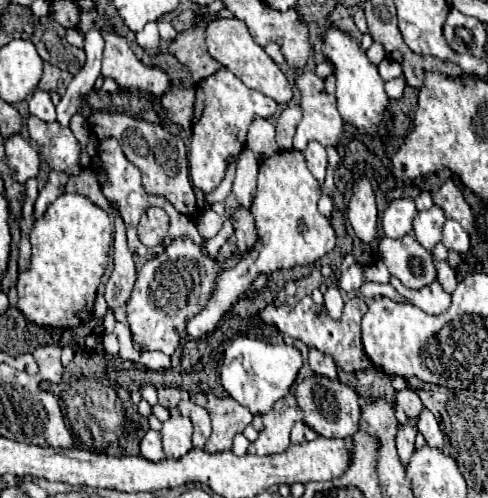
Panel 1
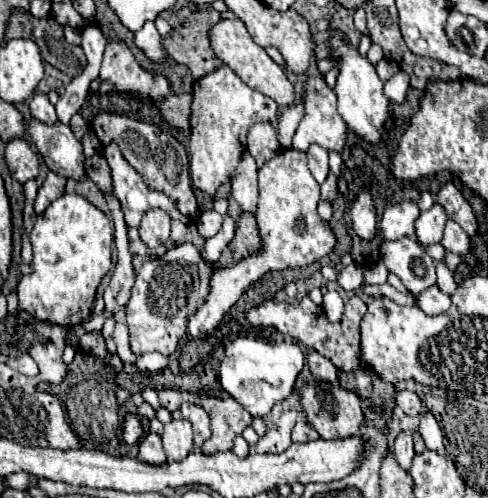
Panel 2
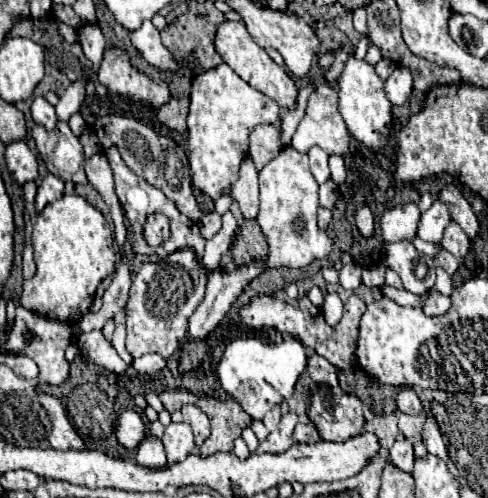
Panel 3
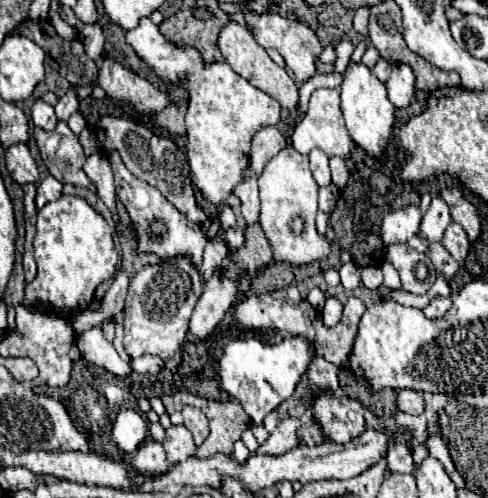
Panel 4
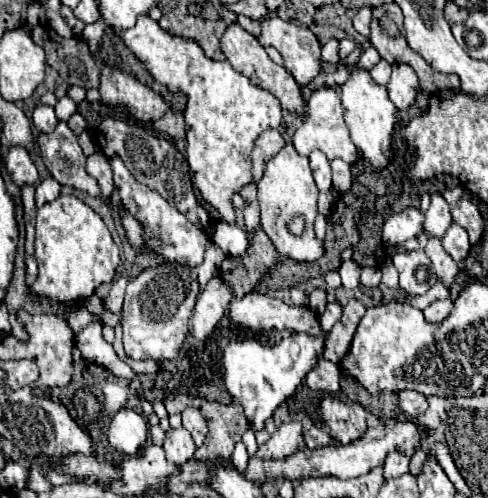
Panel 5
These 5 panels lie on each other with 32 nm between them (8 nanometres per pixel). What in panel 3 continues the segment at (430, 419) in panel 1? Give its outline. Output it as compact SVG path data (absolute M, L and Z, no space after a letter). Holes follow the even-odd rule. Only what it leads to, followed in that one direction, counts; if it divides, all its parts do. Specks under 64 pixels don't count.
M430 418L426 420L426 424L424 424L424 444L426 444L426 448L428 448L430 454L442 458L442 460L450 466L448 450L446 450L446 444L444 444L444 440L442 440L442 434L440 434L440 430L438 430L436 420L432 420L432 422L430 422Z

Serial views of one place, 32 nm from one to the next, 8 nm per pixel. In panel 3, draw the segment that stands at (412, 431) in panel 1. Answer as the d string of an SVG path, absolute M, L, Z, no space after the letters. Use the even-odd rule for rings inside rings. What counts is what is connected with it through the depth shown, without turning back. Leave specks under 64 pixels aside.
M398 436L398 440L394 442L394 446L390 448L390 458L394 468L402 470L402 472L412 472L412 464L414 464L414 452L412 452L412 442L406 436Z

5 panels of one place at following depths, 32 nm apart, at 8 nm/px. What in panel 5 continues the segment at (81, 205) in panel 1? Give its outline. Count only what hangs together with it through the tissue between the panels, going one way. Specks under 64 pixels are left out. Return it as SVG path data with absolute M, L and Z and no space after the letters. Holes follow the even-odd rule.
M60 194L56 200L38 208L36 260L40 274L30 292L48 296L56 302L72 304L90 296L100 284L114 280L120 264L120 248L114 244L102 218L88 204L76 196Z

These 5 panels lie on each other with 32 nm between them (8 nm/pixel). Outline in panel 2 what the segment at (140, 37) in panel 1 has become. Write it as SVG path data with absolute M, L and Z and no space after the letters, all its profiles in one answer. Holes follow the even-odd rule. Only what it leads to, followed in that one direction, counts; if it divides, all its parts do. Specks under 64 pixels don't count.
M146 22L138 32L134 32L134 44L146 54L148 60L152 62L160 62L166 60L168 54L160 42L160 34L154 26L154 22Z

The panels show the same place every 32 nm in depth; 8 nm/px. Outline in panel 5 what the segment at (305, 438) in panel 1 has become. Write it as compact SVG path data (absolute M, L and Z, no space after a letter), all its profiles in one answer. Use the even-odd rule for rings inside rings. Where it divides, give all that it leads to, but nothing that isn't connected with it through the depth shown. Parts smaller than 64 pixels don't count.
M312 426L310 430L304 430L304 438L306 438L308 448L312 448L312 450L322 448L322 446L336 446L336 444L340 444L324 428L318 428L318 426Z

